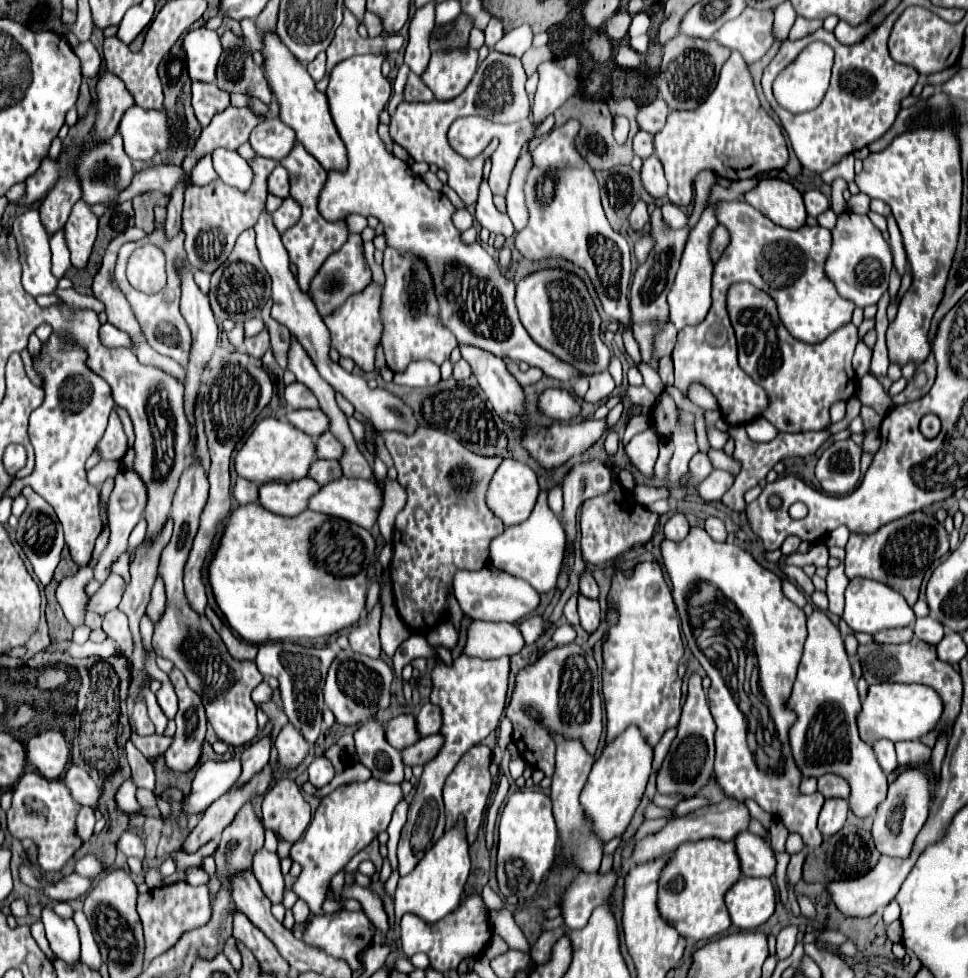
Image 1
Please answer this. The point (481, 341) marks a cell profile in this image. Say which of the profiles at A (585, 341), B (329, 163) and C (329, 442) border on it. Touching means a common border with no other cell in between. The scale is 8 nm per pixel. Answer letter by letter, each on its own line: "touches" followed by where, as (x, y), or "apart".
A: touches (535, 341)
B: touches (339, 136)
C: apart

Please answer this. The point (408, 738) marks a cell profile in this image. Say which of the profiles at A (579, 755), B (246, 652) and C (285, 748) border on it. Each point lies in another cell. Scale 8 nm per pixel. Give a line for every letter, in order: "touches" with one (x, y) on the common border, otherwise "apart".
A: apart
B: apart
C: apart

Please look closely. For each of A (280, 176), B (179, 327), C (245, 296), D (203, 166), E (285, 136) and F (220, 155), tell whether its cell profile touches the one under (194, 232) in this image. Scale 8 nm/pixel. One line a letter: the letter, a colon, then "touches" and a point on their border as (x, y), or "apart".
A: touches (268, 177)
B: touches (183, 243)
C: touches (233, 248)
D: touches (209, 182)
E: touches (269, 158)
F: touches (236, 187)

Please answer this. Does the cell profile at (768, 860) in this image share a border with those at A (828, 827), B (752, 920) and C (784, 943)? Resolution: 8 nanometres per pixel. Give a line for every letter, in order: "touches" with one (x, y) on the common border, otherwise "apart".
A: apart
B: touches (757, 876)
C: apart

